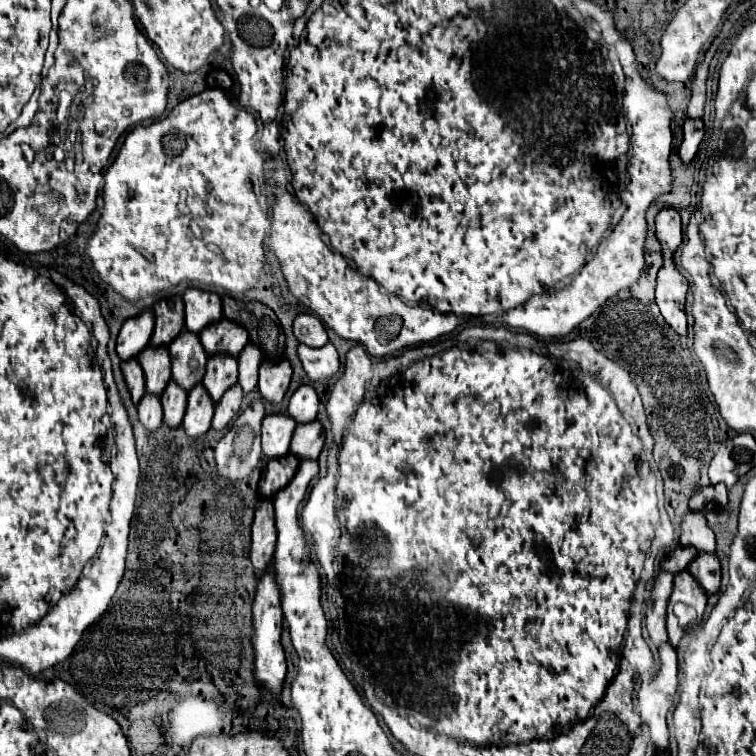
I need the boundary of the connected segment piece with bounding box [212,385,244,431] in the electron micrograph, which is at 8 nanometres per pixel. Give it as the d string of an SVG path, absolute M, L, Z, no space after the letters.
M234 385L230 391L226 391L226 395L216 403L216 411L214 411L214 419L212 419L212 429L214 431L224 431L236 417L240 411L240 403L242 403L242 389L238 385Z

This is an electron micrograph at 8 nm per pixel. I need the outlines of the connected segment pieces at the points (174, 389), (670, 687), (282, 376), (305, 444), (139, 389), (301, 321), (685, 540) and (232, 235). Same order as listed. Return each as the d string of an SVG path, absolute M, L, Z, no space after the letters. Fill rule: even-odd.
M170 381L160 399L164 407L164 425L170 429L180 427L186 409L186 391L180 389L174 381Z
M670 643L660 647L660 671L654 679L642 683L640 695L640 715L648 725L650 739L654 743L654 751L668 751L668 729L666 729L666 713L672 707L672 699L678 687L678 657Z
M286 359L276 365L264 361L260 365L260 379L258 379L258 391L262 399L268 403L280 403L290 385L290 377L292 377L292 367Z
M318 421L298 425L290 443L290 455L298 457L300 461L318 459L322 445L324 445L324 433Z
M132 359L132 361L122 361L122 373L124 373L124 379L126 379L128 391L132 395L132 401L136 405L142 399L142 395L146 393L146 389L144 389L144 371L142 371L140 363L136 359Z
M300 313L298 319L294 319L294 335L300 343L308 347L324 347L328 343L322 321L310 313Z
M688 511L682 521L682 535L680 535L682 547L694 547L698 551L714 553L714 533L706 525L706 517L702 513Z
M207 88L202 91L200 95L194 95L194 97L188 97L186 101L178 103L172 113L162 119L162 121L156 121L156 123L150 123L150 125L140 125L136 129L132 129L116 157L116 161L112 163L112 167L106 171L104 179L106 179L106 185L104 185L104 209L102 209L102 215L100 215L100 221L98 221L98 227L96 231L90 235L90 239L86 241L86 255L90 257L92 265L94 265L94 271L100 275L100 279L104 283L108 283L116 293L120 293L126 301L138 301L138 299L144 299L144 297L150 297L154 293L160 293L164 289L172 289L184 281L192 283L194 287L200 287L200 289L206 289L206 291L220 291L220 293L228 293L230 297L240 297L244 295L246 291L254 289L260 281L260 273L264 269L264 263L266 263L266 257L264 257L264 237L266 237L266 231L270 227L270 221L268 221L268 189L266 189L266 177L264 177L264 157L260 155L260 151L256 151L256 133L258 133L258 125L256 125L256 119L254 115L242 107L237 107L234 103L229 101L225 92L218 88ZM186 189L188 193L188 199L186 199L186 205L192 213L192 217L198 221L198 227L202 229L202 237L196 237L190 229L190 217L184 215L180 211L180 191Z

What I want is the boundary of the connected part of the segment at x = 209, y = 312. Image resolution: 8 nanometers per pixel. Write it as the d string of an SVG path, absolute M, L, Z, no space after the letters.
M188 289L184 293L186 305L186 331L200 335L202 329L222 319L222 299L216 293Z

